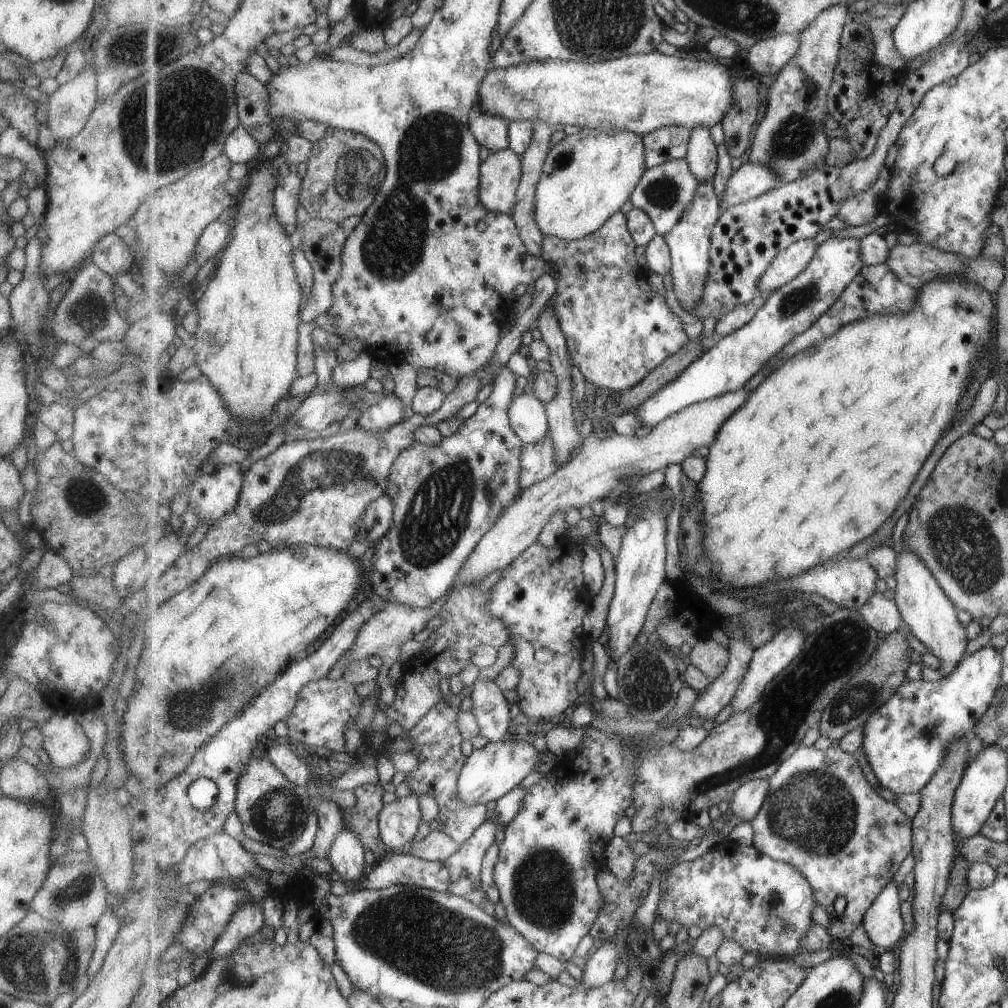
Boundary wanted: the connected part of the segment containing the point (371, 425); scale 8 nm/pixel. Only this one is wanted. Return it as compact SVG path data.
M389 393L385 394L375 406L369 407L357 422L362 429L384 433L403 421L403 414L405 414L403 400L395 393Z

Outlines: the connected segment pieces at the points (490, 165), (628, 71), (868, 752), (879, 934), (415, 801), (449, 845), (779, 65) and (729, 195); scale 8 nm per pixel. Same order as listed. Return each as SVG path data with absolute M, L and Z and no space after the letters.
M511 148L490 152L480 171L482 203L495 212L513 212L522 182L522 156Z
M657 51L650 53L637 53L634 55L625 55L621 58L609 59L606 61L599 61L597 64L585 64L585 62L566 61L547 59L546 61L527 61L517 66L505 67L502 69L490 69L487 71L486 78L483 79L482 86L480 88L480 98L476 104L489 115L494 117L503 117L507 119L509 123L515 121L530 120L533 123L542 122L548 125L562 124L563 126L578 126L580 129L603 129L608 131L633 131L639 133L641 136L649 134L652 130L659 127L681 125L687 127L691 132L695 127L709 127L713 126L716 122L722 122L726 112L734 106L734 84L737 83L737 79L731 77L731 72L727 66L719 64L715 58L707 57L704 55L693 55L692 57L680 57L676 54L663 55Z
M989 643L974 650L958 662L951 674L936 681L922 679L903 683L895 694L864 725L862 750L879 783L897 795L919 793L933 779L950 755L951 744L969 736L977 720L991 706L995 690L1001 684L1002 653Z
M892 880L877 896L863 916L861 926L867 938L874 944L891 950L903 936L905 923L902 915L902 901L899 886Z
M417 795L396 798L382 808L382 841L390 852L400 852L402 846L415 838L423 821L422 805Z
M435 830L420 842L413 844L410 853L426 861L444 861L453 856L460 844L443 830Z
M783 33L755 44L748 51L747 64L755 72L762 74L778 74L799 50L802 33Z
M747 162L731 175L720 208L725 211L728 207L758 199L780 184L782 184L780 177L770 168L759 163Z

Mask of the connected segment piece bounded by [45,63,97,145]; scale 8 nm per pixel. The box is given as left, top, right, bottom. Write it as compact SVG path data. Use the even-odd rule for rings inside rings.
M93 64L87 65L75 78L59 85L47 100L46 127L55 145L61 139L75 136L94 109L96 76Z

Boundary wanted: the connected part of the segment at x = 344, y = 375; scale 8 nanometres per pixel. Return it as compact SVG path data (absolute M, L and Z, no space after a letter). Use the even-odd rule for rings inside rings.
M363 352L354 361L339 363L333 371L332 379L337 387L342 390L362 386L371 376L371 353Z

